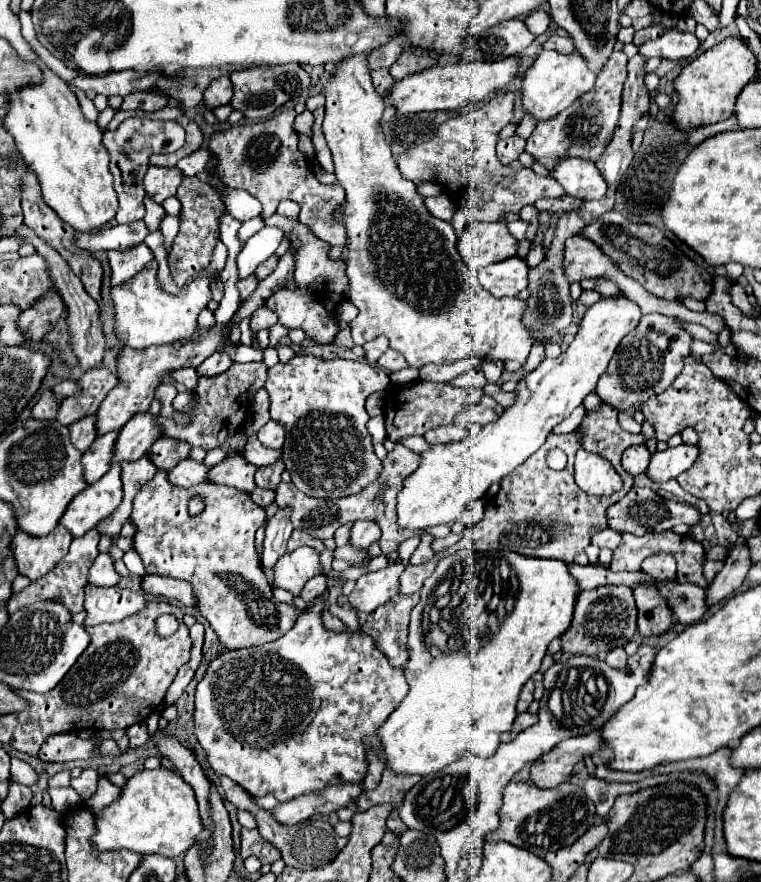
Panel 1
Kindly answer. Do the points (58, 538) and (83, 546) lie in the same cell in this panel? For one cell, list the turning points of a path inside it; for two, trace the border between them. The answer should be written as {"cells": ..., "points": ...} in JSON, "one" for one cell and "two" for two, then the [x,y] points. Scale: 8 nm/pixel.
{"cells":"two","points":[[32,582],[48,575],[49,571],[52,571],[57,566],[57,563],[67,555],[74,538]]}

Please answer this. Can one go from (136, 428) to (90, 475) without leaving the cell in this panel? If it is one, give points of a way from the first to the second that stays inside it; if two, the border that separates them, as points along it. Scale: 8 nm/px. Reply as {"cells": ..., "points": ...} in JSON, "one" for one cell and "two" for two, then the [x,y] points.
{"cells":"two","points":[[110,466],[110,458],[113,456],[114,440],[117,440],[119,430]]}

